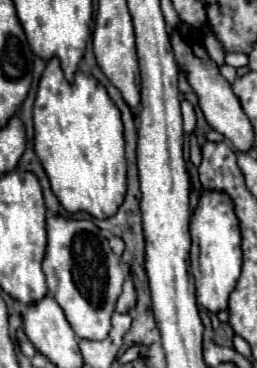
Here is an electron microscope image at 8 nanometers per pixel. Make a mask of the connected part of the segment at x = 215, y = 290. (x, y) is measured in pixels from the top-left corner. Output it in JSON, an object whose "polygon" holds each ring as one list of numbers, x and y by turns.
{"polygon":[[203,191,199,205,191,217,191,269,197,287,197,303,219,313,227,309,229,293,237,285,241,273,241,233,231,199,221,191]]}

